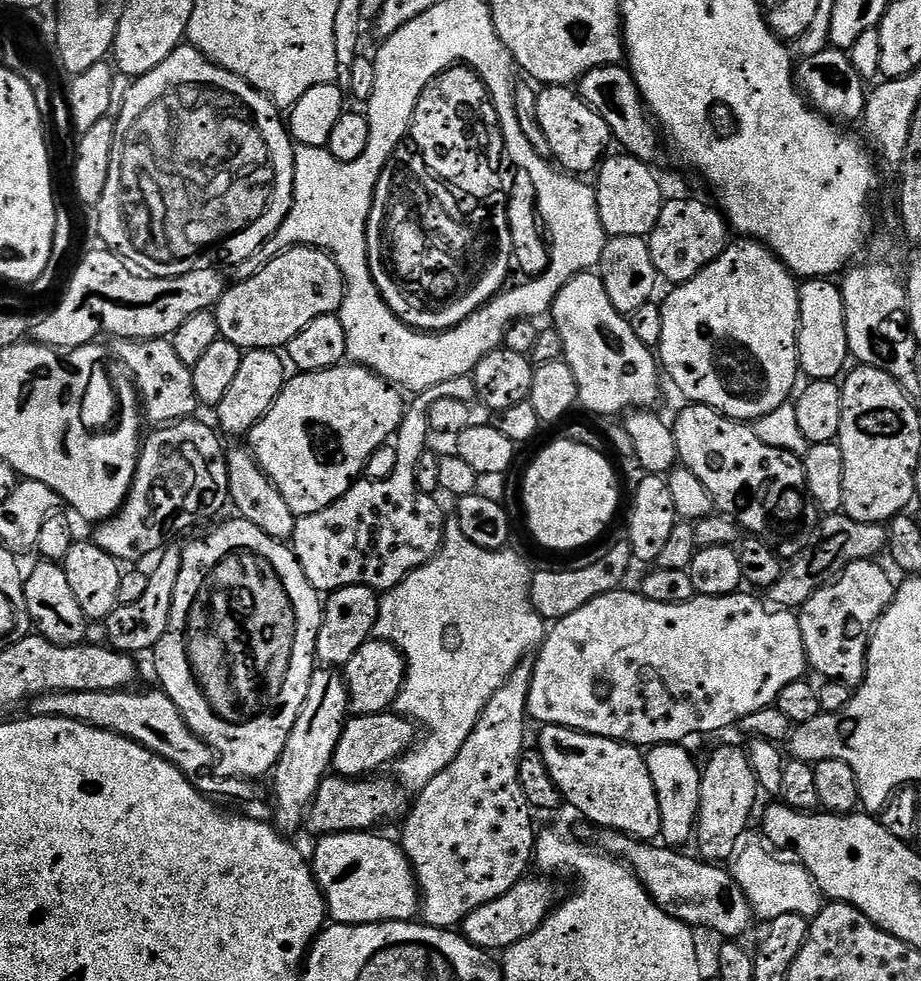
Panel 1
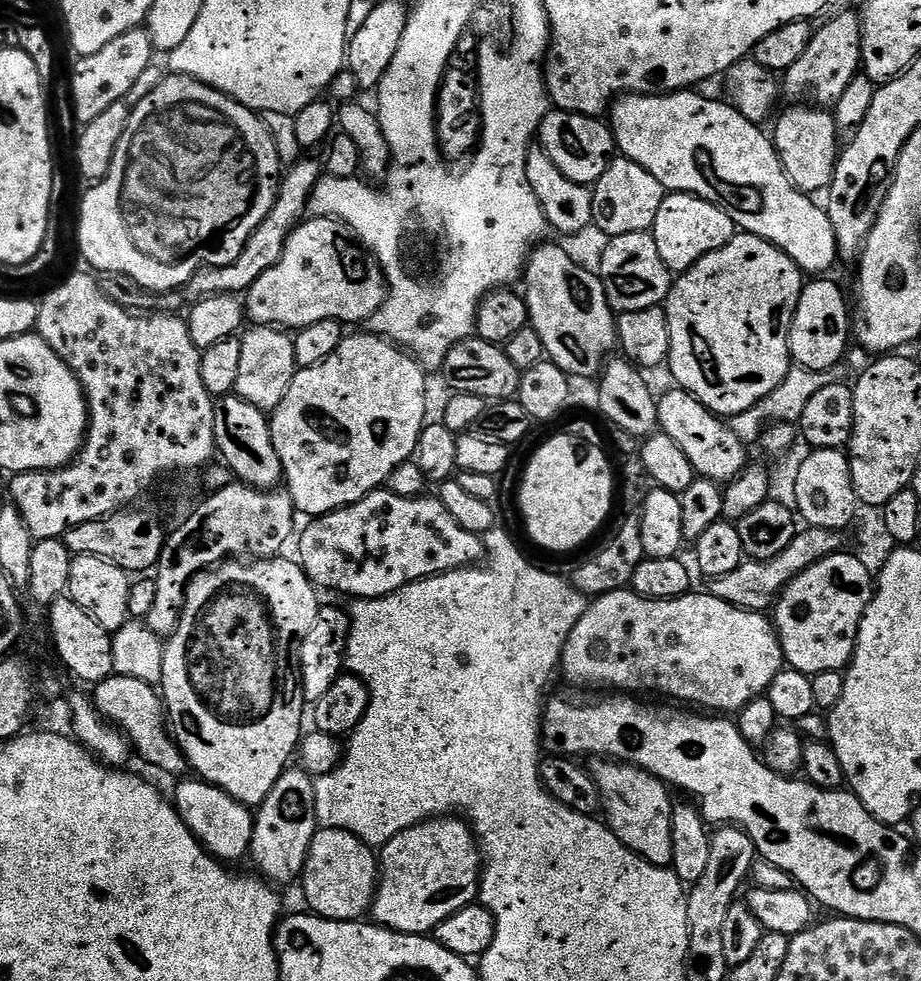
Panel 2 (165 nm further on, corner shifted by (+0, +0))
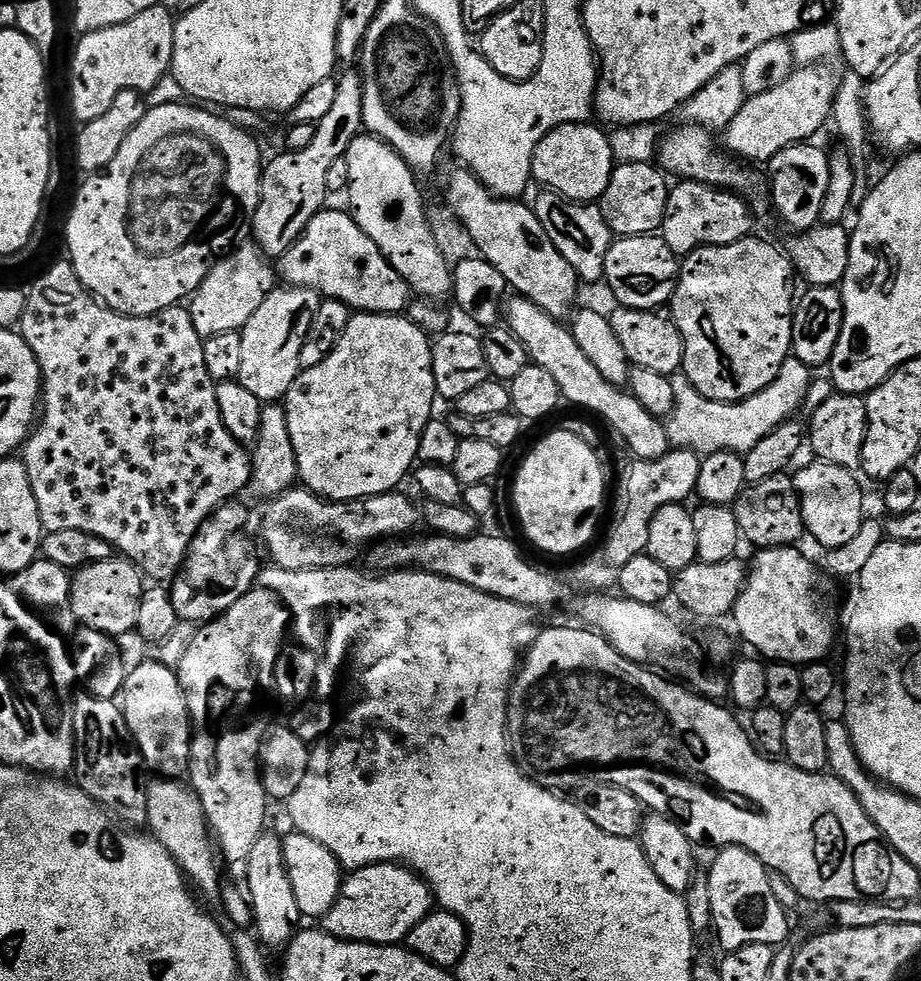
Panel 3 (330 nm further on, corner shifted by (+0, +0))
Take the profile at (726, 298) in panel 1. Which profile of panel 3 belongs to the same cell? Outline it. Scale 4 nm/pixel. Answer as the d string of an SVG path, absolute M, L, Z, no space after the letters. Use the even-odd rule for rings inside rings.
M756 239L699 248L683 257L680 265L680 280L670 301L670 315L684 339L683 375L707 400L735 404L758 394L758 390L778 378L792 352L792 262L781 249L779 252L774 245Z

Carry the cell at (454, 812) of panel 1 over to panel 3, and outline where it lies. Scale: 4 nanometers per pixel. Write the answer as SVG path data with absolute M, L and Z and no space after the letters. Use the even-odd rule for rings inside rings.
M385 862L357 868L345 879L334 906L322 917L323 931L339 940L359 944L394 944L407 941L410 930L434 911L432 888L423 876L402 865Z

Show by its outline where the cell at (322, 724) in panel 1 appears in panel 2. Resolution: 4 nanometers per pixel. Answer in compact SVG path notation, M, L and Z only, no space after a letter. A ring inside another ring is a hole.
M299 766L289 767L274 782L274 790L255 813L253 840L250 849L250 860L256 863L255 871L273 885L292 884L301 879L304 863L310 850L310 842L318 831L316 807L314 806L313 777Z

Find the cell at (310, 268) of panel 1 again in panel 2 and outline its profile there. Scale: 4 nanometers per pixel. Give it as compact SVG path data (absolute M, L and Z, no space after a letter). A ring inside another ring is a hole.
M308 218L296 225L288 235L282 258L254 286L250 286L242 303L247 319L256 326L279 326L284 330L299 330L314 326L314 322L338 320L345 326L363 325L384 305L388 282L375 256L357 240L356 235L341 220Z

